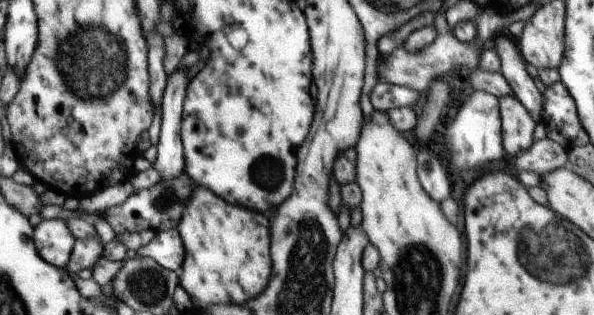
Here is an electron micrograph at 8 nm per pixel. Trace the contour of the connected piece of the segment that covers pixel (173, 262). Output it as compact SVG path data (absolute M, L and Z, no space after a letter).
M177 228L161 231L148 245L139 247L137 255L150 257L168 271L182 269L185 247Z

